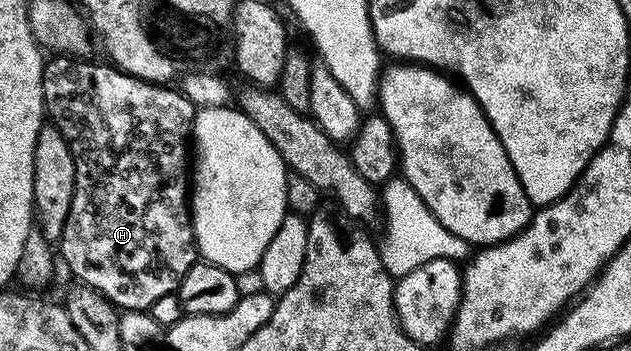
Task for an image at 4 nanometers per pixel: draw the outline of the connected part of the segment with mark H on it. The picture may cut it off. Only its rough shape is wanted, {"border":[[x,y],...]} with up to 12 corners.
{"border":[[54,54],[60,260],[145,312],[199,259],[194,103]]}

